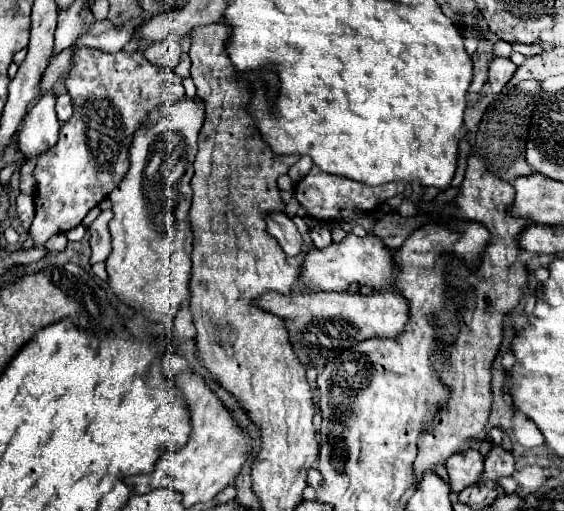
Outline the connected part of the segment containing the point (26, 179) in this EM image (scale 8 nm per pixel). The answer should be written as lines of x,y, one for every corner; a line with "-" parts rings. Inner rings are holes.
28,160
20,168
20,192
24,192
24,194
34,194
34,190
36,190
36,182
34,182
34,176
32,176
34,166
36,166
36,162

